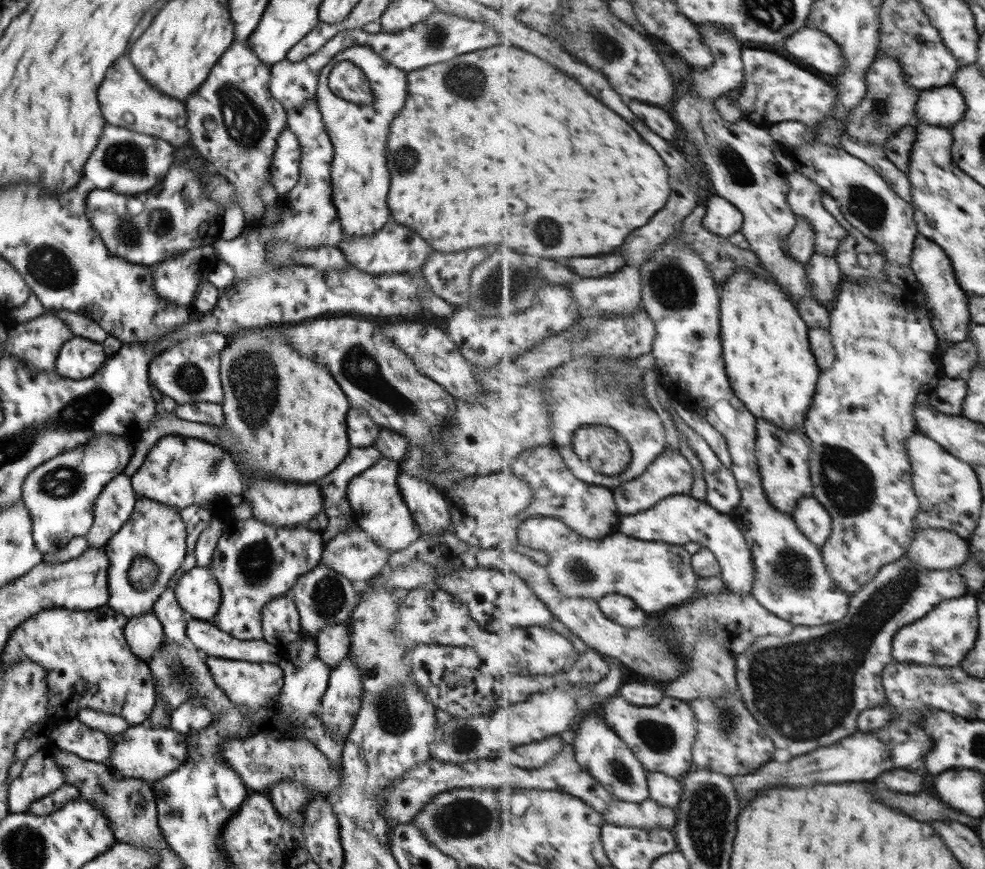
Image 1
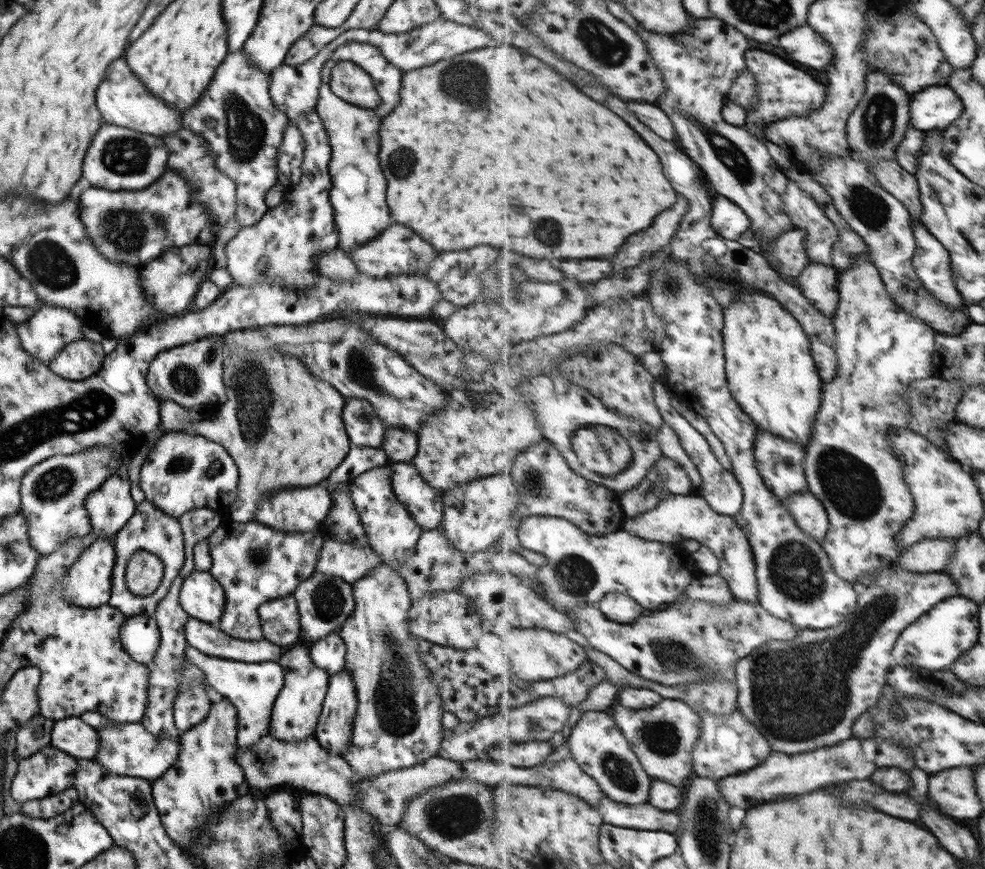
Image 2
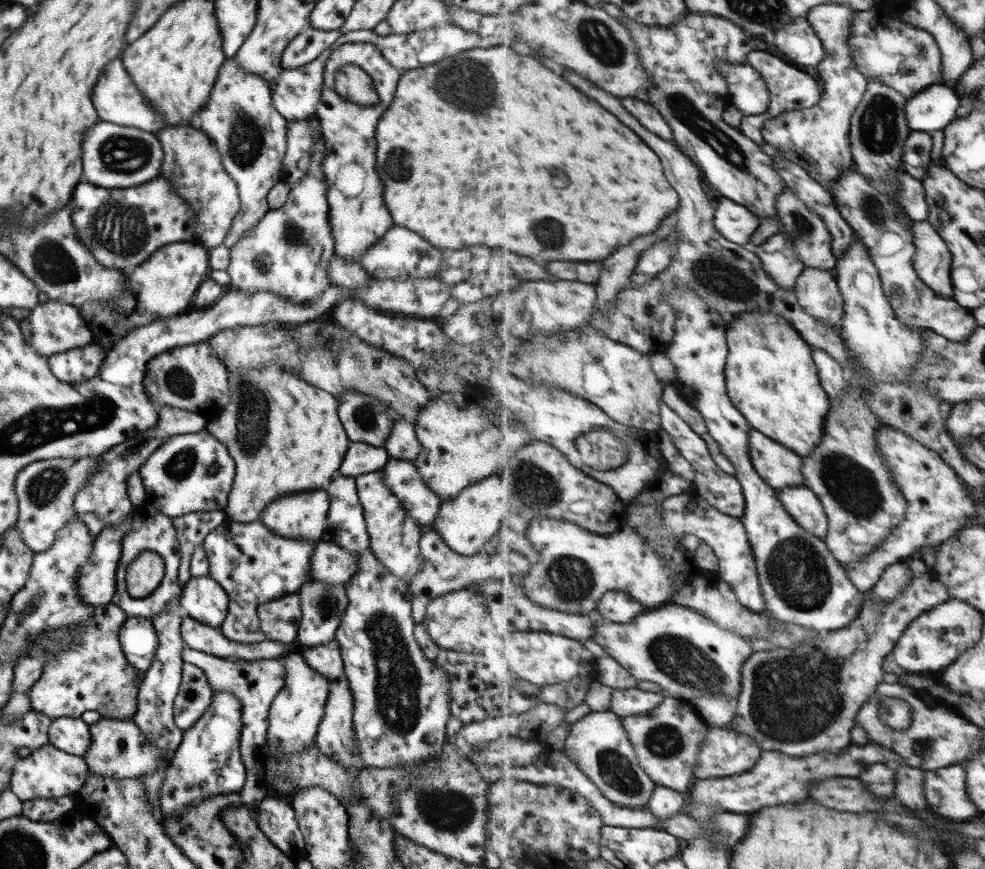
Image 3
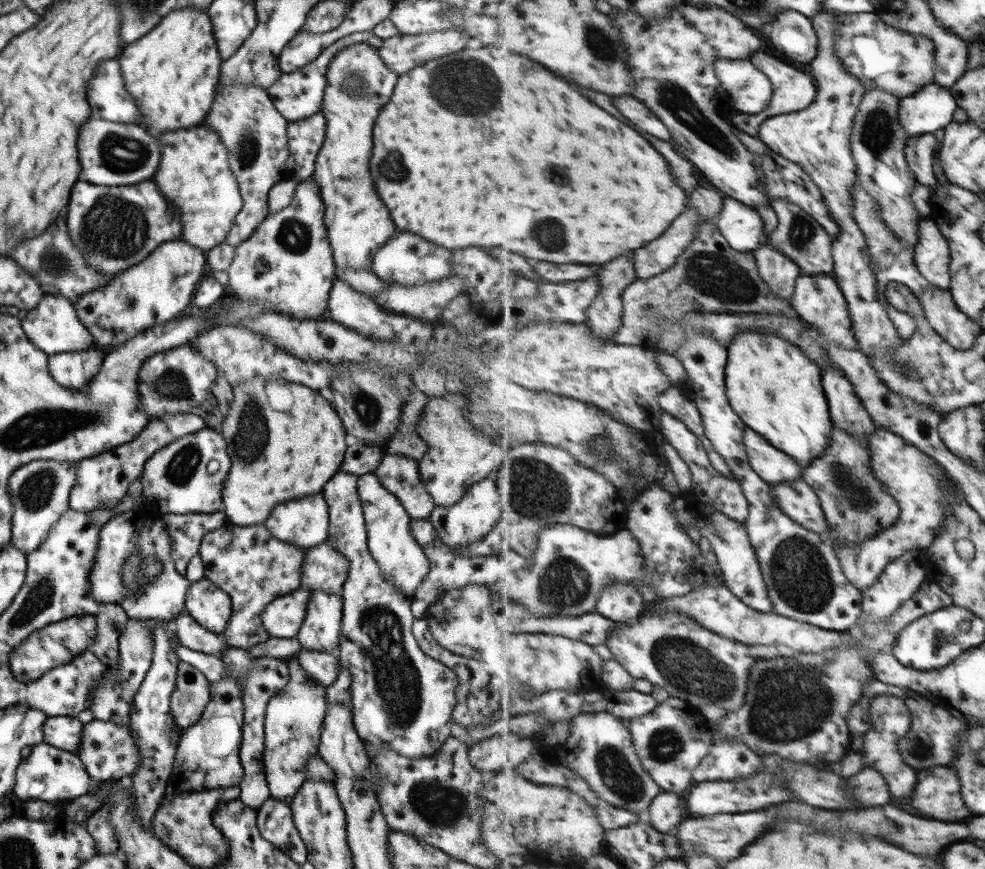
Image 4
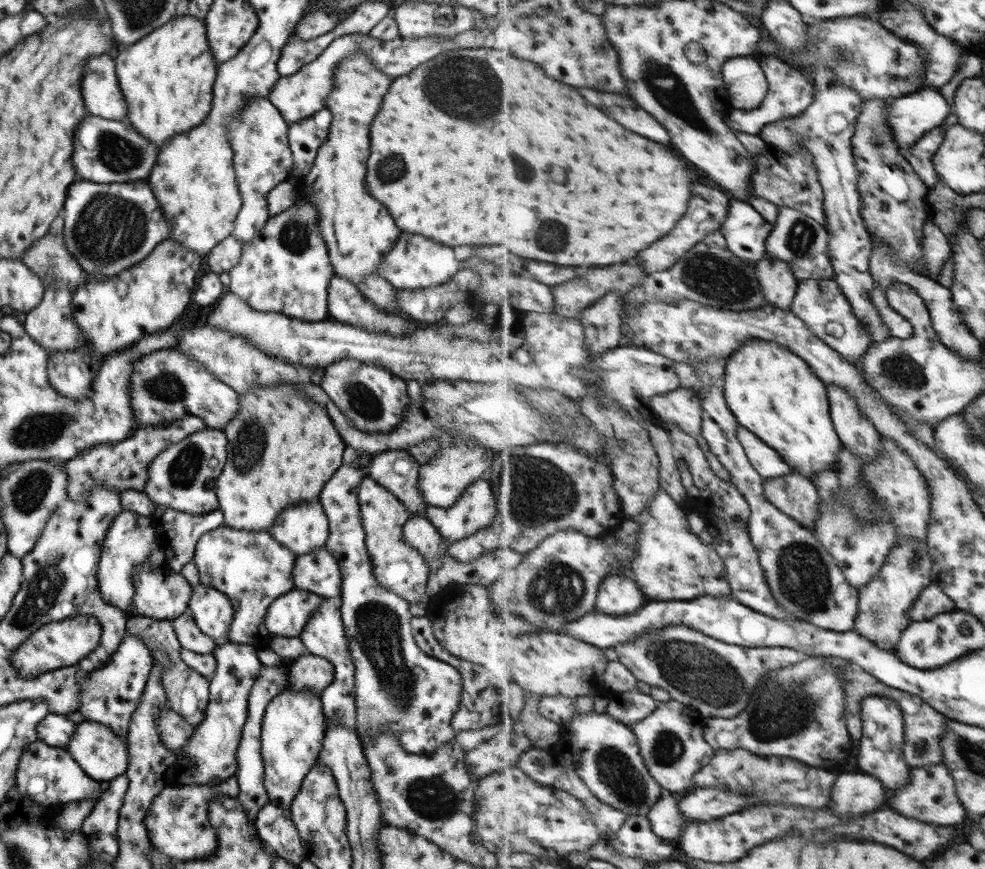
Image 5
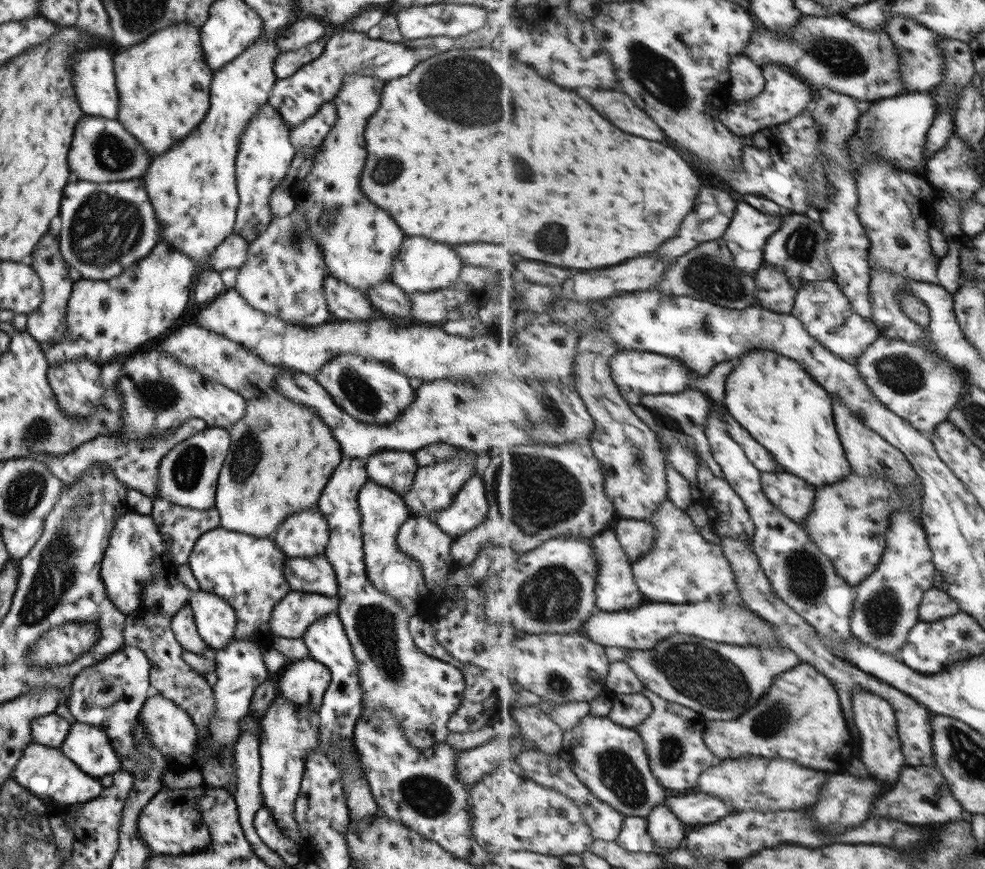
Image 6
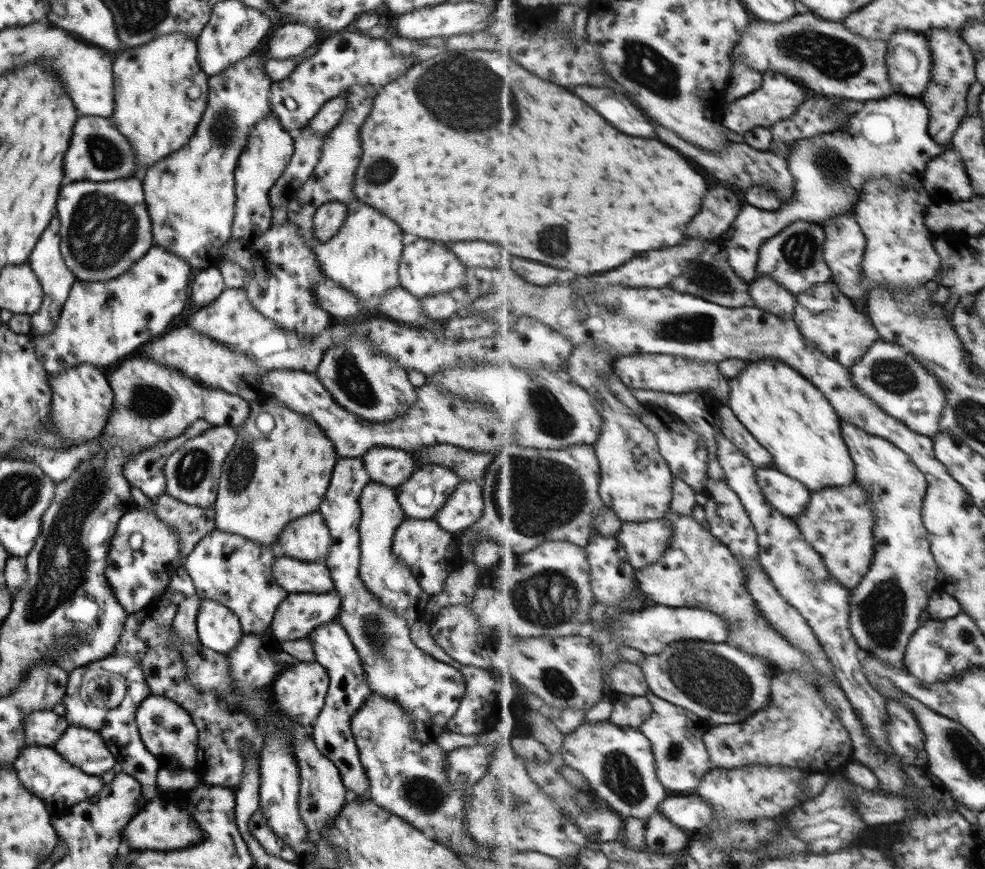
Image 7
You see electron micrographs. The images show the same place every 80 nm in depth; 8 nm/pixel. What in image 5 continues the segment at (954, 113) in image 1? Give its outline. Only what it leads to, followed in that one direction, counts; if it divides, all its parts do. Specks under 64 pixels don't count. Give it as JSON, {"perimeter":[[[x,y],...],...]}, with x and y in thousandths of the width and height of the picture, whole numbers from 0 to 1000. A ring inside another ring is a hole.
{"perimeter":[[[949,99],[935,101],[918,112],[906,112],[906,120],[902,122],[902,144],[906,146],[908,159],[913,163],[917,177],[921,180],[941,153],[959,143],[959,136],[965,131],[965,123],[968,120]]]}

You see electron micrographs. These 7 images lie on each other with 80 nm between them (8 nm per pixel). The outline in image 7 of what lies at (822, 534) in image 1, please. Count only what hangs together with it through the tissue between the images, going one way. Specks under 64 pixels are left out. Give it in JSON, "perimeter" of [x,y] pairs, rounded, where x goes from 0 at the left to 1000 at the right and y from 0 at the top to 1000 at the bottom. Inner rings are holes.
{"perimeter":[[[789,539],[770,540],[769,551],[780,577],[800,595],[811,595],[820,585],[825,566]]]}

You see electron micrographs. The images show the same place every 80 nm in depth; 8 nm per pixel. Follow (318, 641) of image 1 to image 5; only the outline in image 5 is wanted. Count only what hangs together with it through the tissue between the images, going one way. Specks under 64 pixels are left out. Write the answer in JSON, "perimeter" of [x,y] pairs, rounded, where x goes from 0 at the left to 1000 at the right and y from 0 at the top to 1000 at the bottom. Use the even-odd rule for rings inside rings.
{"perimeter":[[[314,750],[297,759],[290,771],[290,793],[293,795],[314,795],[324,802],[338,783],[338,765]]]}

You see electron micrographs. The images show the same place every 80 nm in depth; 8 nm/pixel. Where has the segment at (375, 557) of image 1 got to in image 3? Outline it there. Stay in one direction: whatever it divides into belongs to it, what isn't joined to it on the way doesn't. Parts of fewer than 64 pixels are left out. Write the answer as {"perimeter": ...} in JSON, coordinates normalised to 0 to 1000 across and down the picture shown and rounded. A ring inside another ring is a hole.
{"perimeter":[[[324,621],[314,646],[314,667],[349,672],[358,663],[361,646],[350,632]]]}

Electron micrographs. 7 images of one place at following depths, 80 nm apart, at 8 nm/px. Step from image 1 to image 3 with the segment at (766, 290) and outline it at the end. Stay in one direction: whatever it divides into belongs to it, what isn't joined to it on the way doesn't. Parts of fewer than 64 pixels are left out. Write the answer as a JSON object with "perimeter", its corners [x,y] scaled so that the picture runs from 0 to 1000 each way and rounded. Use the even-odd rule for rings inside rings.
{"perimeter":[[[765,354],[760,359],[750,359],[744,365],[746,367],[742,365],[737,381],[740,399],[737,430],[743,463],[763,488],[763,494],[797,511],[797,514],[815,527],[821,526],[834,512],[842,470],[846,465],[834,440],[832,425],[825,410],[827,400],[816,390],[802,368],[784,357]]]}

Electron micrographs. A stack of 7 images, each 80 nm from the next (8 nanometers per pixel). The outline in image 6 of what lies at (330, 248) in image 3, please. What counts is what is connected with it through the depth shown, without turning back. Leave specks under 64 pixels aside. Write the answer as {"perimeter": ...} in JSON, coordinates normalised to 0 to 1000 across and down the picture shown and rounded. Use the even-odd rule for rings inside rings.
{"perimeter":[[[296,242],[289,249],[276,250],[269,265],[252,278],[250,300],[240,310],[239,333],[257,356],[284,366],[291,373],[322,375],[337,368],[327,339],[328,321],[332,318],[327,290],[313,268],[312,254],[305,242]]]}

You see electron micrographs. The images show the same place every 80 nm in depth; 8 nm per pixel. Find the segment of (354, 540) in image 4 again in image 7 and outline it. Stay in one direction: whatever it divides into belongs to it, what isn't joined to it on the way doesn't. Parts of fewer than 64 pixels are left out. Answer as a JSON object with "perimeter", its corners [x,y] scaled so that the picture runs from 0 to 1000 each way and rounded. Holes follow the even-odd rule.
{"perimeter":[[[342,526],[329,572],[324,579],[323,590],[326,593],[335,617],[334,636],[330,643],[339,678],[345,686],[345,703],[342,715],[353,730],[356,741],[361,748],[373,784],[376,799],[394,803],[407,814],[416,826],[420,848],[429,856],[440,855],[448,842],[453,841],[453,831],[460,824],[466,807],[471,799],[471,780],[459,766],[446,762],[438,754],[425,748],[416,735],[414,717],[403,709],[397,700],[387,697],[380,684],[377,684],[363,664],[365,646],[363,603],[365,582],[363,579],[366,564],[376,556],[373,543],[364,526]]]}

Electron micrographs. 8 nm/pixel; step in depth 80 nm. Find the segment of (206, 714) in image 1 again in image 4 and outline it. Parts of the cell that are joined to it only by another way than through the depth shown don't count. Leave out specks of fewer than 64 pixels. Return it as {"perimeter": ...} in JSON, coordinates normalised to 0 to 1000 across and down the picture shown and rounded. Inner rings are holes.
{"perimeter":[[[182,761],[180,771],[172,815],[177,833],[189,839],[202,829],[214,799],[211,783],[199,769]]]}

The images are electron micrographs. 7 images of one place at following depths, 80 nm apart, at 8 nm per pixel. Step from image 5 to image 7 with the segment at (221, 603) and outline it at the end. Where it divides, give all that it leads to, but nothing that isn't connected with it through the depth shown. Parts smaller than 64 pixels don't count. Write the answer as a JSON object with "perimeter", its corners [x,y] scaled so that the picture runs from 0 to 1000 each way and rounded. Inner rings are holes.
{"perimeter":[[[211,688],[203,689],[198,727],[204,743],[224,753],[237,748],[247,731],[242,711],[229,697]]]}

